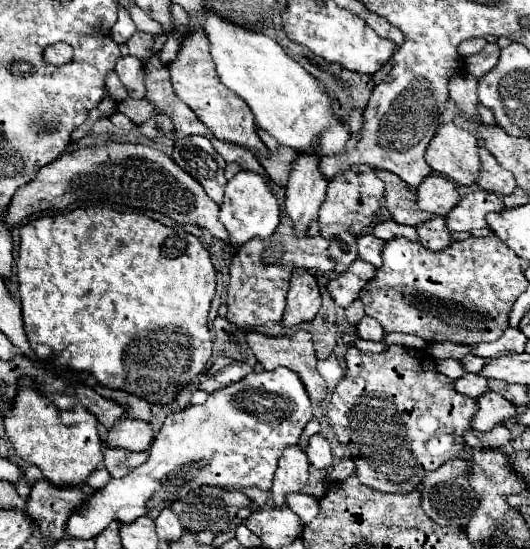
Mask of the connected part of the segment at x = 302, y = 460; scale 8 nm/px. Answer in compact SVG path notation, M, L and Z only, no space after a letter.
M300 445L286 447L282 457L278 459L278 469L272 485L272 499L276 507L284 505L288 493L300 491L304 487L304 483L308 481L308 467L310 463Z

